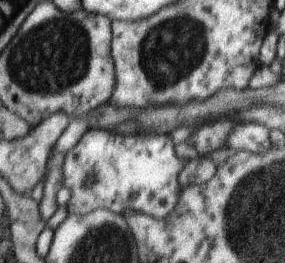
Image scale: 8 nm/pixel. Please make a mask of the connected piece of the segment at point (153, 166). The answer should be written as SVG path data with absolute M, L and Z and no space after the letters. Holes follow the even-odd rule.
M88 129L78 143L64 157L64 186L71 190L71 198L67 203L67 214L88 214L96 209L108 209L110 212L122 214L122 210L136 208L136 212L147 213L153 218L166 218L173 214L178 202L181 186L178 175L182 169L182 158L177 156L171 135L155 134L138 136L120 136L113 131ZM93 176L88 186L86 180Z

